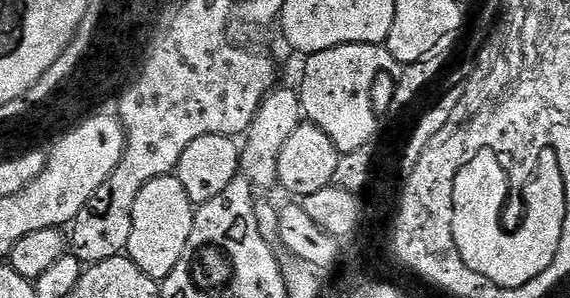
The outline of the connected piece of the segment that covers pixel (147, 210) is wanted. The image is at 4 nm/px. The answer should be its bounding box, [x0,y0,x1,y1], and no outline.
[128,176,194,280]

